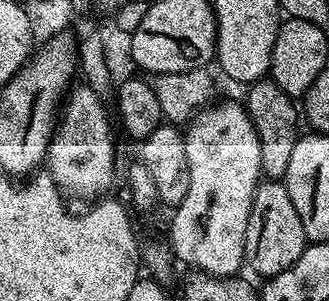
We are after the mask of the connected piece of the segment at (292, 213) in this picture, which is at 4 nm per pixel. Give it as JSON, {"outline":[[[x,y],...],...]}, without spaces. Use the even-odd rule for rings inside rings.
{"outline":[[[262,181],[255,189],[255,197],[251,201],[251,217],[247,217],[247,237],[245,238],[245,263],[255,274],[268,277],[283,273],[283,269],[291,269],[295,261],[303,253],[307,240],[303,233],[303,221],[299,221],[299,212],[291,201],[291,193],[287,193],[284,182]]]}

